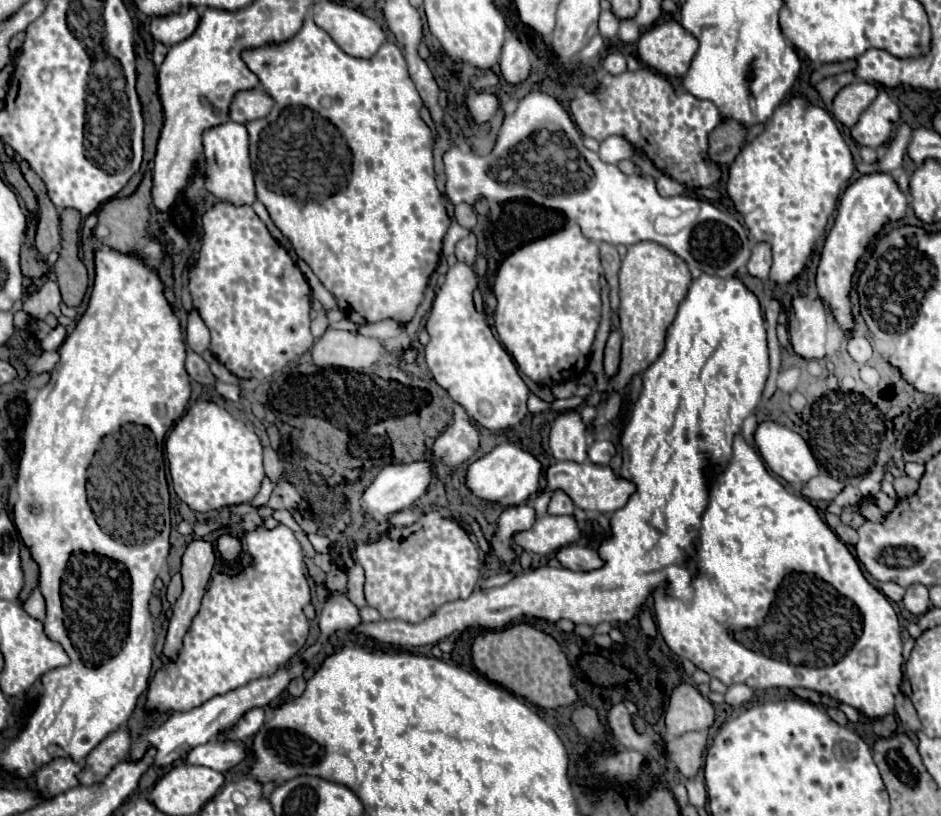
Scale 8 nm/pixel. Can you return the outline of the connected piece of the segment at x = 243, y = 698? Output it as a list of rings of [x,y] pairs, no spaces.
[[[295,662],[291,664],[291,668],[287,670],[279,670],[275,672],[273,676],[267,676],[267,678],[259,678],[259,680],[253,680],[249,684],[245,684],[243,688],[237,688],[237,690],[231,690],[223,696],[215,696],[211,698],[207,704],[199,706],[199,708],[193,708],[193,710],[187,710],[187,712],[177,712],[173,714],[167,722],[163,722],[161,726],[157,728],[151,728],[147,734],[143,734],[133,746],[131,746],[131,752],[129,752],[129,758],[131,760],[139,760],[143,756],[143,752],[149,748],[149,746],[155,746],[157,748],[157,756],[155,756],[155,764],[157,766],[165,766],[165,764],[173,764],[177,760],[181,760],[191,748],[199,746],[199,744],[205,744],[209,742],[211,738],[219,738],[219,734],[227,728],[231,728],[231,724],[235,724],[235,720],[239,720],[247,710],[251,708],[257,708],[257,706],[267,706],[273,698],[277,698],[289,684],[291,678],[295,676],[301,676],[303,674],[303,664]]]

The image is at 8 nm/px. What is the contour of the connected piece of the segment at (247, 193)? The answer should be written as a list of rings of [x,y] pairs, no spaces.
[[[225,122],[203,134],[205,146],[205,188],[219,200],[231,204],[253,204],[255,202],[255,184],[253,170],[249,162],[249,134],[243,124]]]

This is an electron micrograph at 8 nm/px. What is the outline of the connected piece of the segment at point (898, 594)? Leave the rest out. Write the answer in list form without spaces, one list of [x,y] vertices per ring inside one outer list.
[[[885,582],[885,584],[881,584],[881,592],[883,592],[889,600],[893,600],[893,602],[901,602],[903,596],[905,596],[905,588],[899,586],[899,584],[895,584],[895,582]]]

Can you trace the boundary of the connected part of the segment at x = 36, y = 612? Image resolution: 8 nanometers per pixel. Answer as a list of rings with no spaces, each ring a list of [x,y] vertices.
[[[35,588],[35,590],[31,592],[31,596],[29,596],[27,602],[23,604],[23,608],[25,608],[25,612],[27,612],[31,618],[35,618],[35,620],[39,620],[39,622],[45,620],[45,600],[43,600],[43,594],[39,592],[39,588]]]

